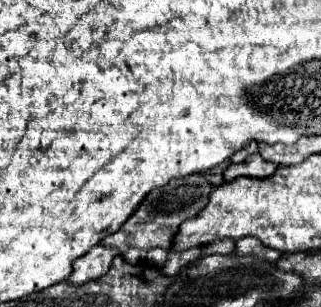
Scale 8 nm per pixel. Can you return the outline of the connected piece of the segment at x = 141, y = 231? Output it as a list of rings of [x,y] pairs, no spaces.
[[[192,174],[186,178],[174,178],[166,186],[150,192],[140,208],[122,224],[122,228],[102,240],[102,246],[116,248],[120,252],[126,252],[128,248],[140,248],[140,250],[152,250],[152,248],[164,248],[170,250],[170,238],[178,232],[178,226],[186,218],[194,218],[202,208],[206,208],[206,202],[210,198],[210,190],[214,184],[210,184],[204,176]]]

